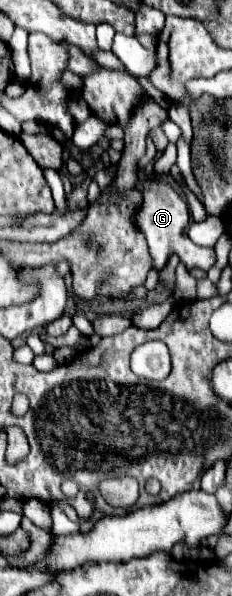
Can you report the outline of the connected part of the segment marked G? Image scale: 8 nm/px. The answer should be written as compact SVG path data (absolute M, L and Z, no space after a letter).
M146 174L142 180L142 202L138 204L138 210L134 214L134 224L138 226L138 230L146 236L149 253L154 260L154 268L162 270L164 262L172 256L178 254L182 258L182 262L186 264L186 268L202 268L202 270L210 270L216 262L216 254L214 248L202 248L196 246L188 236L186 236L186 228L188 228L188 204L186 198L182 198L182 194L172 188L170 182L166 182L166 178L162 178L160 174Z

